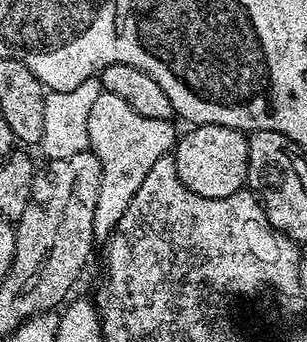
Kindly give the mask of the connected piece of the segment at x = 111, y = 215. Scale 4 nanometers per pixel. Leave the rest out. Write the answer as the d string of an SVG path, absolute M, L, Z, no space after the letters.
M99 92L89 110L89 149L101 163L101 187L97 187L97 205L93 207L93 231L96 238L110 238L112 231L121 223L121 215L133 203L137 187L149 175L149 167L157 159L168 156L177 140L174 124L165 119L145 119L137 115L125 99L112 93Z

